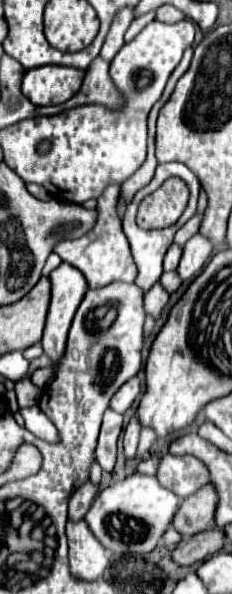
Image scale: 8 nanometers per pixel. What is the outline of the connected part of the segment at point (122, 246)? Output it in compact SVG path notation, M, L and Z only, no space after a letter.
M110 184L102 196L98 198L98 222L96 226L84 234L82 238L76 238L76 240L62 240L54 246L54 252L68 264L76 266L86 282L88 282L88 288L96 290L96 288L102 288L102 286L108 286L112 282L134 282L136 274L138 274L138 268L136 268L136 262L132 258L132 252L130 252L130 244L126 240L126 234L122 230L122 222L116 214L116 204L118 204L118 196L120 196L120 186L116 184Z

